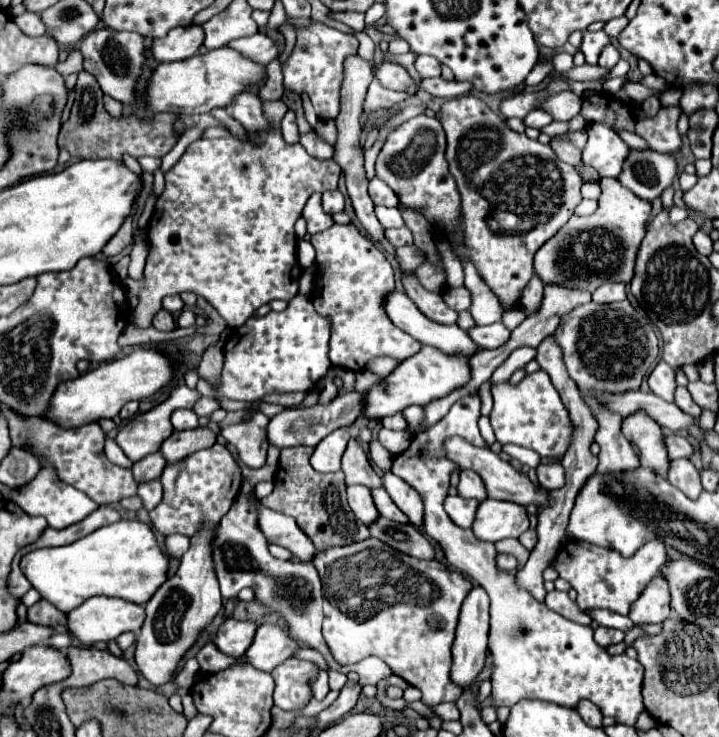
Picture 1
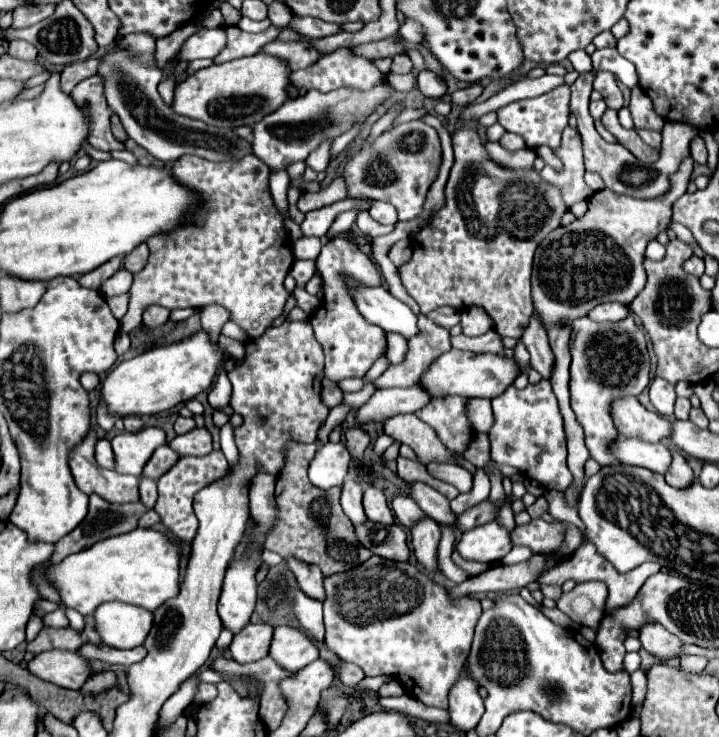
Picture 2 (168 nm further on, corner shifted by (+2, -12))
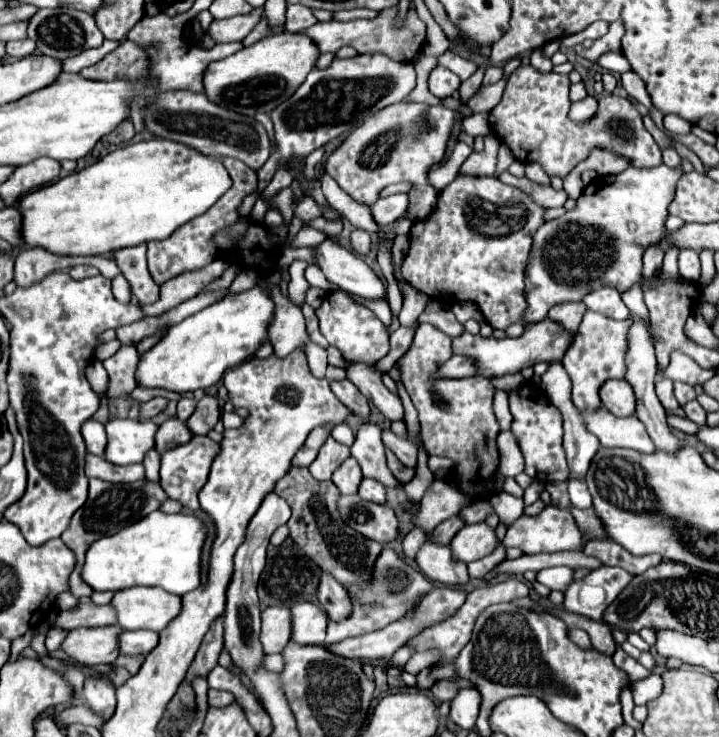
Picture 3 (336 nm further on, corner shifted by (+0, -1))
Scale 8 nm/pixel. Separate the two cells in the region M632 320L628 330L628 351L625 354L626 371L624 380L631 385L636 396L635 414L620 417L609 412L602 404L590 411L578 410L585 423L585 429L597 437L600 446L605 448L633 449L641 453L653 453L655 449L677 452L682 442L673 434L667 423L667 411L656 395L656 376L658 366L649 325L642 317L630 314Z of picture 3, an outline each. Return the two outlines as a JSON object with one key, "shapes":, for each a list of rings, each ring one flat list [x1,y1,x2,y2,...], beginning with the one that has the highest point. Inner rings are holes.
{"shapes":[[[630,314,632,320,631,327,628,330,628,351,625,354,626,371,624,380,631,385,636,396,635,415,637,419,643,422,646,431,651,437,656,449,665,450,665,452,677,452,682,446,682,442,673,434,667,423,667,411,656,395,656,376,658,366,652,335,650,334,649,325,642,317]],[[602,404,598,409,578,410,578,413,585,429,597,437,602,447,633,449,641,453,653,453,656,449,645,425,635,414,620,417]]]}

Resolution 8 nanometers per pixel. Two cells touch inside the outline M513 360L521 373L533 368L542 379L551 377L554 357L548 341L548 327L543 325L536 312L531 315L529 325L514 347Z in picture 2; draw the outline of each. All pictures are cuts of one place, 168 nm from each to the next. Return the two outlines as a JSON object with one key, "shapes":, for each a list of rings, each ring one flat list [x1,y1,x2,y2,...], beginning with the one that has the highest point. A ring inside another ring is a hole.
{"shapes":[[[536,312,531,315,529,325,524,329,519,341,530,355,530,368,539,372,542,379,549,379,554,368,554,357,548,341,548,327,543,325]],[[520,341,514,347,513,360,515,364,520,368,521,373,526,373,530,368,530,355,528,355,525,346]]]}

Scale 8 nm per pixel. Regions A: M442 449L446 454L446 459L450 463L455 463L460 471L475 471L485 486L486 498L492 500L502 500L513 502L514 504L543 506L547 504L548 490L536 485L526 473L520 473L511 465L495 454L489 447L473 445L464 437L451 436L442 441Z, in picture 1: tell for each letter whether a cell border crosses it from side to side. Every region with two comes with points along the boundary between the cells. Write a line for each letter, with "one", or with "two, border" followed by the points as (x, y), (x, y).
A: one

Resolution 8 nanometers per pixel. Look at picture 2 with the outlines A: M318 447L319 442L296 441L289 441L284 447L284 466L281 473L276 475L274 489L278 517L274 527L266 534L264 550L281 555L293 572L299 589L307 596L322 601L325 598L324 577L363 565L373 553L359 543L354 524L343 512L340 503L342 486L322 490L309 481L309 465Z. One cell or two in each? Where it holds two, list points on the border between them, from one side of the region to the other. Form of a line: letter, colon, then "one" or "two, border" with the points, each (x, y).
A: two, border (285, 560), (290, 556), (294, 556), (303, 562), (312, 563), (319, 569), (323, 577)

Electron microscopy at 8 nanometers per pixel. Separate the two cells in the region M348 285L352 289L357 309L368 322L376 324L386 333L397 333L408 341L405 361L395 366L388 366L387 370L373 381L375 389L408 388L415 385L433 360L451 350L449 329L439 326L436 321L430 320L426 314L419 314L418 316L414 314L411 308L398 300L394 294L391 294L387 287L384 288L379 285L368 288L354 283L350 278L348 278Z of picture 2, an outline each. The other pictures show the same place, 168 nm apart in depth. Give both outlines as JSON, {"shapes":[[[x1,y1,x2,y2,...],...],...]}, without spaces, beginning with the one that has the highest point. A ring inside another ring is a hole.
{"shapes":[[[348,278,355,303,359,312,371,324,376,324,386,333,397,333,404,340,417,336,419,333,417,315,401,300,389,292,387,287,368,288,354,283]],[[426,314,417,316,419,333,408,340,405,361,387,370,373,381,375,389,408,388,419,381,425,369,452,348,450,331,430,320]]]}

